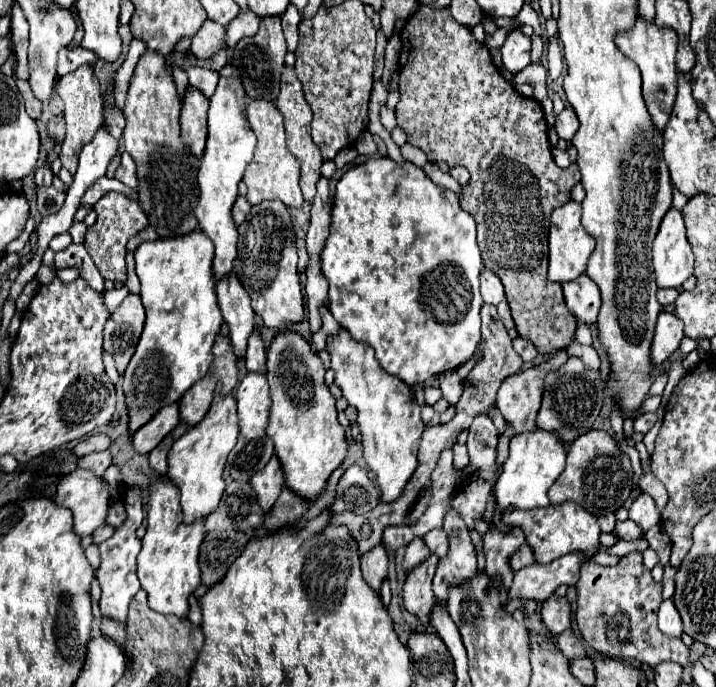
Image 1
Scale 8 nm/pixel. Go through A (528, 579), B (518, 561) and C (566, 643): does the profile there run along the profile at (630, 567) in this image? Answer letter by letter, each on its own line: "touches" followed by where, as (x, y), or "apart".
A: touches (579, 572)
B: apart
C: touches (580, 638)

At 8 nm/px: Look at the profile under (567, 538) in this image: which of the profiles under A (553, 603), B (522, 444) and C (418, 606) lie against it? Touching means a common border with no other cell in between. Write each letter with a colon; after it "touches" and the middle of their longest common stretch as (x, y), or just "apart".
A: apart
B: touches (525, 509)
C: apart

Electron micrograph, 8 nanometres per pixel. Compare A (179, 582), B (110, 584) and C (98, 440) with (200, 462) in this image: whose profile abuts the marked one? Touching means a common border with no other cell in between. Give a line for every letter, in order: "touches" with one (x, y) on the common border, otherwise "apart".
A: touches (179, 502)
B: apart
C: apart

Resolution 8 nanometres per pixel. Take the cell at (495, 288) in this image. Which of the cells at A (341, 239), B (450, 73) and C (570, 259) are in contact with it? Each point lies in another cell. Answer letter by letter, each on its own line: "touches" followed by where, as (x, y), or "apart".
A: touches (479, 286)
B: touches (500, 280)
C: apart

